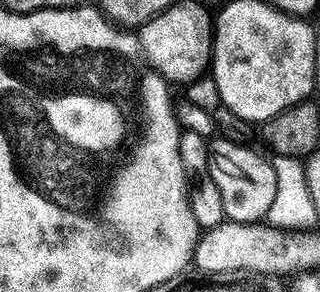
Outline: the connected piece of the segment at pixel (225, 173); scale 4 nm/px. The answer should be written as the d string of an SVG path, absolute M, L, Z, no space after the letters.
M209 140L208 158L210 179L214 179L214 184L218 186L218 192L222 195L225 218L243 225L263 222L270 211L270 203L274 203L274 190L278 187L271 160L267 156L264 158L258 150L251 149L248 145L220 140Z

